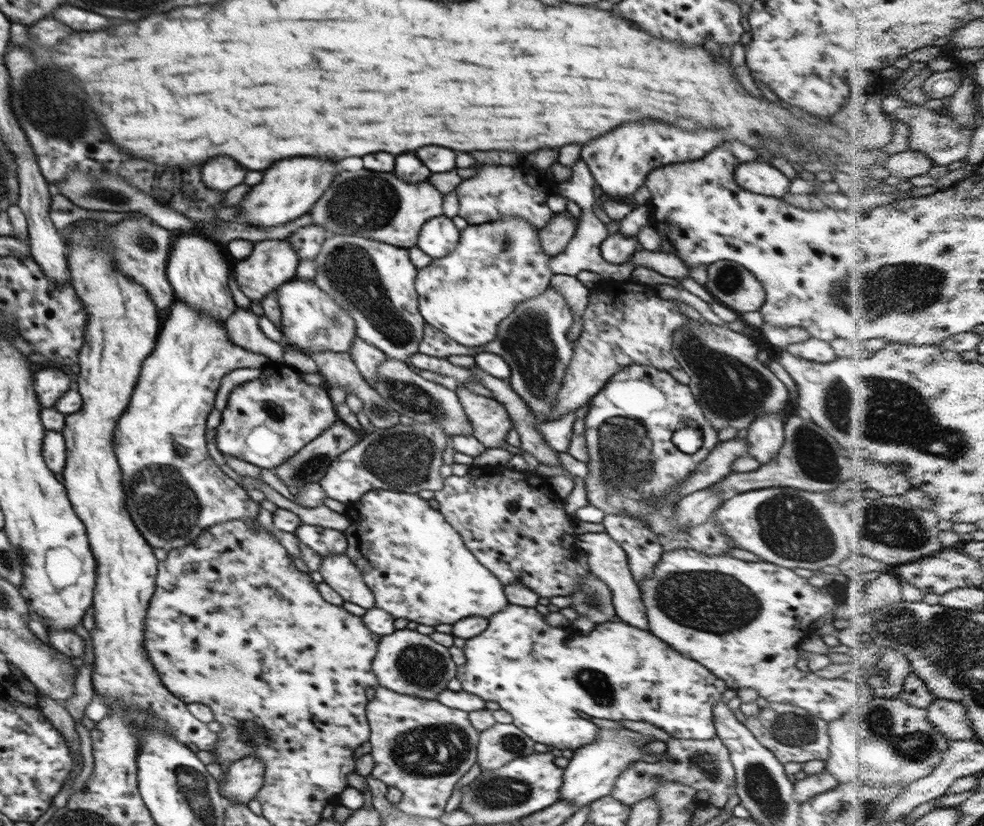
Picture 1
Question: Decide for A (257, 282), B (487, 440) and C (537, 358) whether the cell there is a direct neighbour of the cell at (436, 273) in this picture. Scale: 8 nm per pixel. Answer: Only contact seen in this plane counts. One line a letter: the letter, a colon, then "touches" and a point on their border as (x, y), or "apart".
A: apart
B: apart
C: touches (507, 316)

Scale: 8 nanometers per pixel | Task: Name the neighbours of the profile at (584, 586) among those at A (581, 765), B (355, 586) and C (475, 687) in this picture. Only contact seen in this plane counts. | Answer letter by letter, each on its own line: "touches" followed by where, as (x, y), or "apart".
A: apart
B: apart
C: touches (604, 622)

